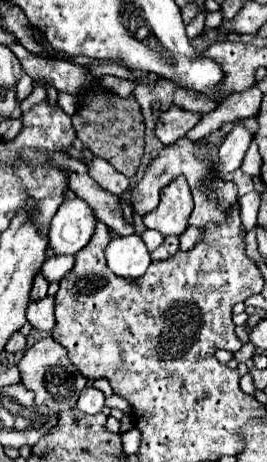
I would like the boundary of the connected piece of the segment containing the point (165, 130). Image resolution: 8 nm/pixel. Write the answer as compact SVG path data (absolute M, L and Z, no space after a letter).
M170 106L170 110L166 110L158 122L156 122L156 136L162 144L170 146L174 144L176 140L184 138L184 134L196 126L196 122L200 120L202 116L200 114L194 114L194 112L186 112L186 110L180 110L178 106Z

